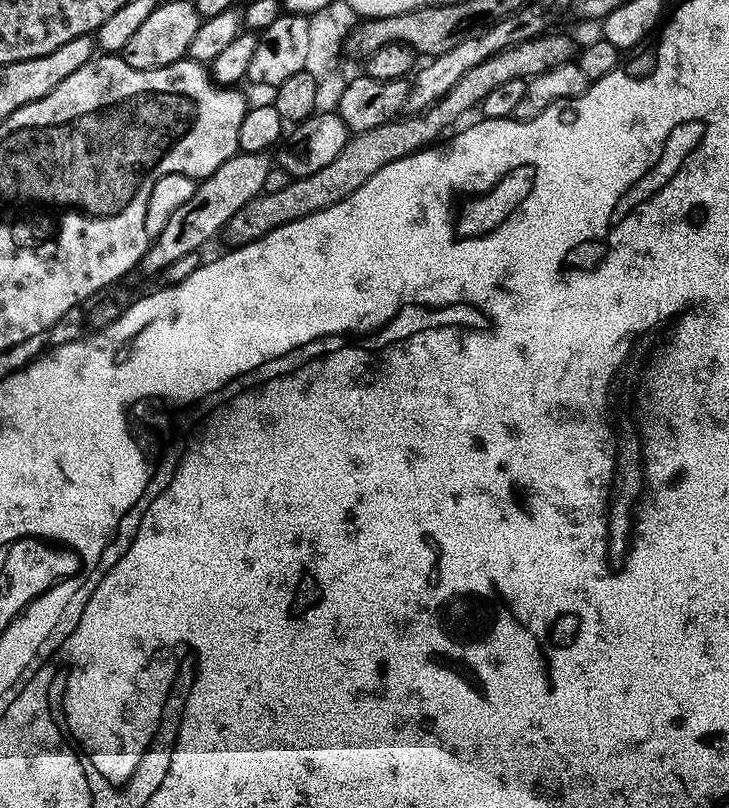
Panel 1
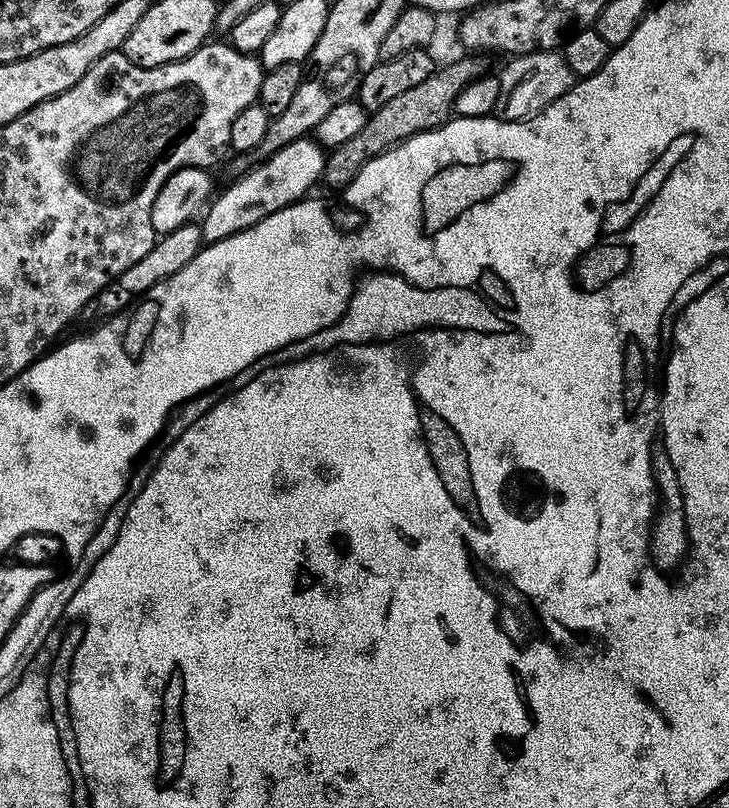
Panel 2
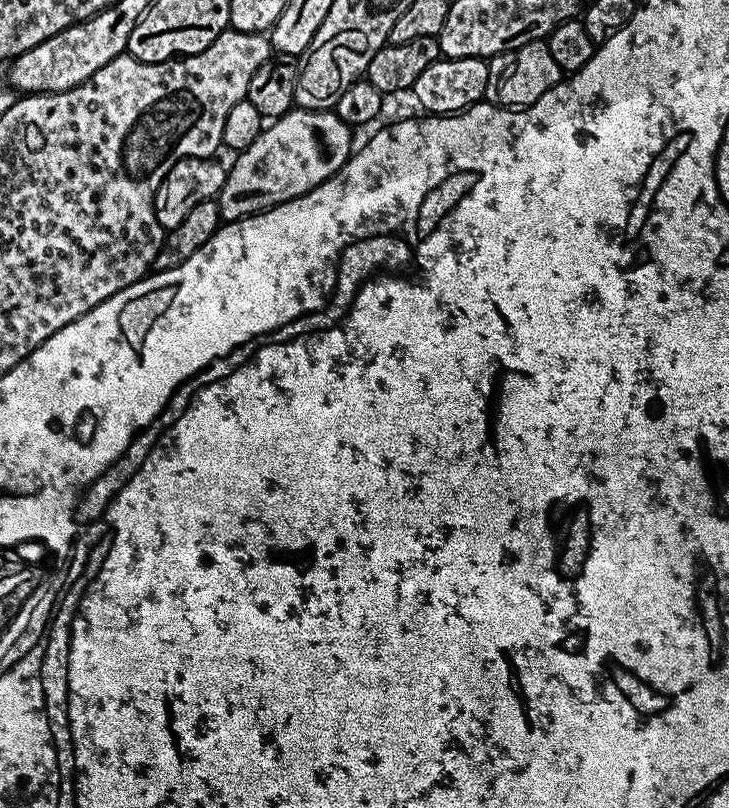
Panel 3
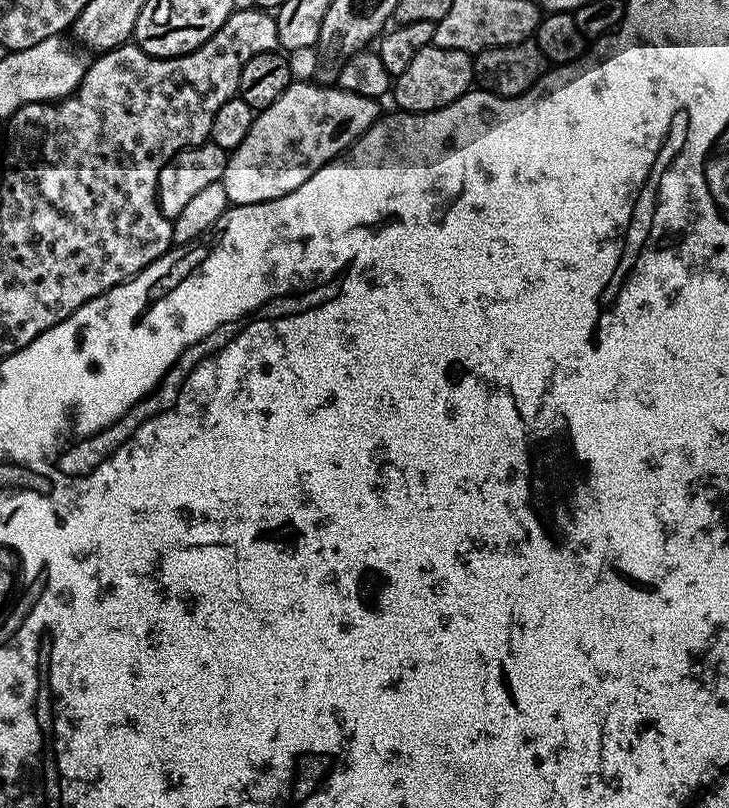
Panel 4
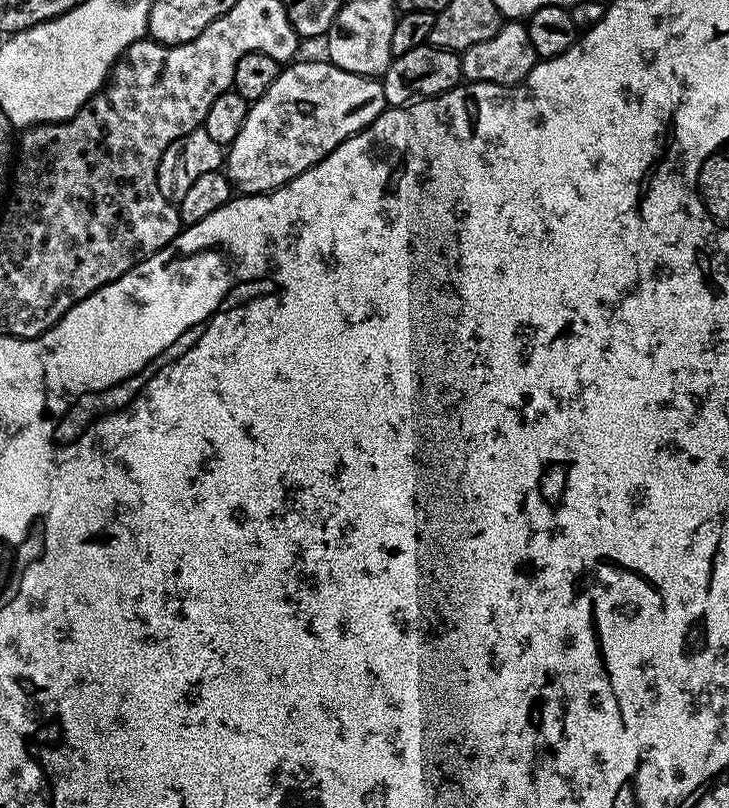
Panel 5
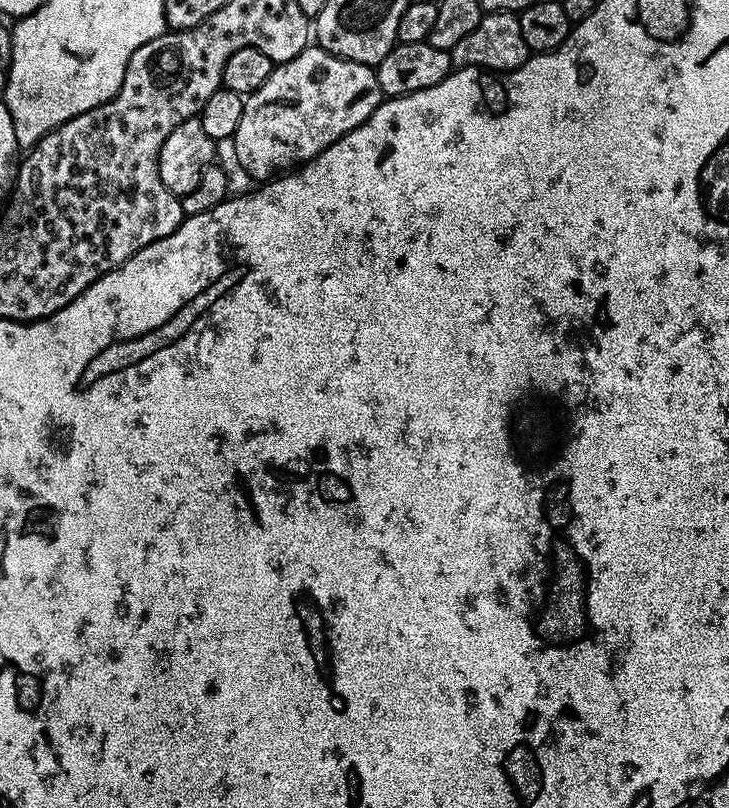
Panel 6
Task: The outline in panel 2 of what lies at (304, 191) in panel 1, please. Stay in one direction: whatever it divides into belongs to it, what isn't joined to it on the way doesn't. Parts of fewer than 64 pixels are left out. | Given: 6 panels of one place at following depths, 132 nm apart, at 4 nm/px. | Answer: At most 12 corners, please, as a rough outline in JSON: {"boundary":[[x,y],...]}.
{"boundary":[[464,54],[397,94],[327,153],[323,183],[343,190],[364,163],[441,128],[460,91],[489,75]]}

